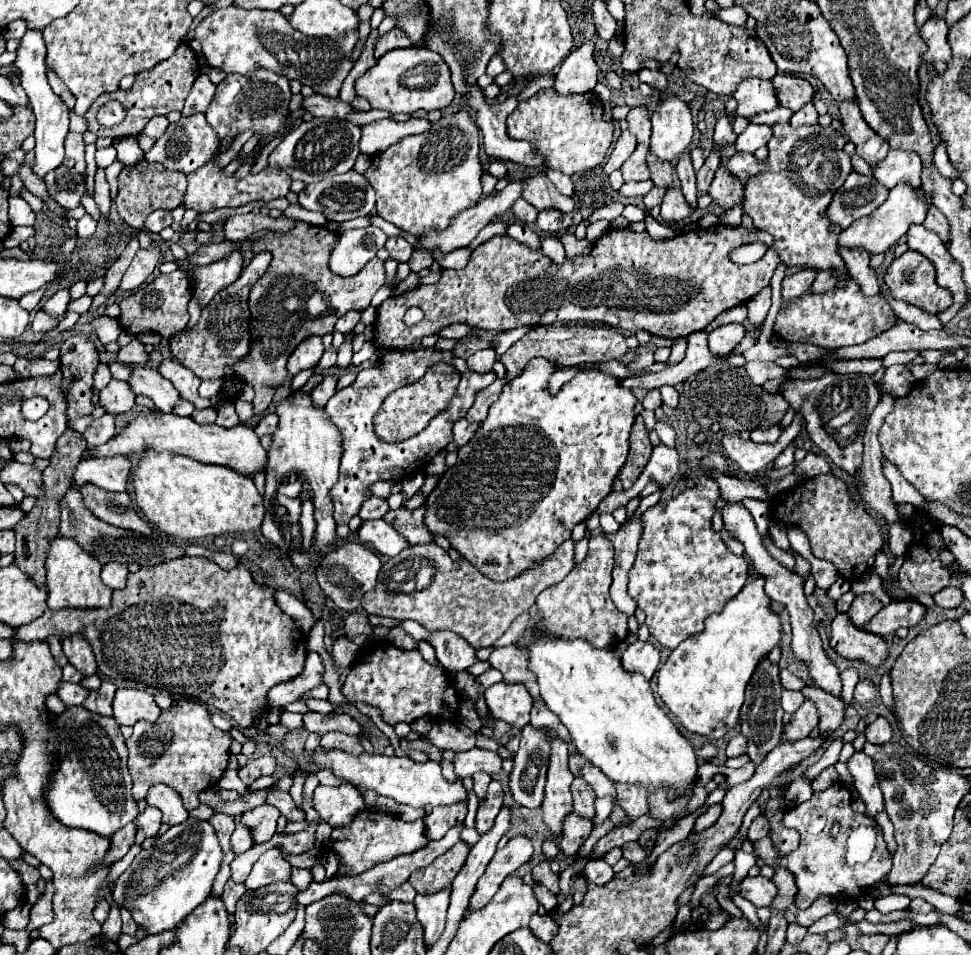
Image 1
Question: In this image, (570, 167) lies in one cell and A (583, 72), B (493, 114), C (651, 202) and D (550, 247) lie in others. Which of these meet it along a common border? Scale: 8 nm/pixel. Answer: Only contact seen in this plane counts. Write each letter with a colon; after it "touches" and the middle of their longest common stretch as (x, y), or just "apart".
A: touches (570, 93)
B: touches (523, 140)
C: apart
D: apart

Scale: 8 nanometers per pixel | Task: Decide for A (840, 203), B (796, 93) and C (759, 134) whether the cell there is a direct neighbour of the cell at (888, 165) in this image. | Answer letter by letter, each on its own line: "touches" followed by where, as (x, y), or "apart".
A: touches (881, 183)
B: apart
C: apart

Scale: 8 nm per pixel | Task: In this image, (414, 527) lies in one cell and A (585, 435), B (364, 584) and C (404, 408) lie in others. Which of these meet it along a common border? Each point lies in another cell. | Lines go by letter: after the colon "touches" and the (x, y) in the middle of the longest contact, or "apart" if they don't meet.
A: touches (424, 522)
B: apart
C: apart

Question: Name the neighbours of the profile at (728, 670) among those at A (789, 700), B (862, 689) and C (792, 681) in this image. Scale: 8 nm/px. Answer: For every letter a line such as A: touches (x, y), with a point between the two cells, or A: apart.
A: apart
B: apart
C: apart

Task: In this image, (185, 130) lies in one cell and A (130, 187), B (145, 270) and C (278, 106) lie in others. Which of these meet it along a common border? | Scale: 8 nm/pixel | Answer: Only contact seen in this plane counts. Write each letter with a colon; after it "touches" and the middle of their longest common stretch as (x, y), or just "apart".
A: touches (164, 166)
B: apart
C: touches (211, 126)

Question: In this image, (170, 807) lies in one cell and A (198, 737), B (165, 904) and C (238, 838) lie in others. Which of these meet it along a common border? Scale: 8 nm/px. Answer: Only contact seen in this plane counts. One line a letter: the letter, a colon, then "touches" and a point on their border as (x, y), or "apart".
A: touches (171, 790)
B: touches (179, 823)
C: apart

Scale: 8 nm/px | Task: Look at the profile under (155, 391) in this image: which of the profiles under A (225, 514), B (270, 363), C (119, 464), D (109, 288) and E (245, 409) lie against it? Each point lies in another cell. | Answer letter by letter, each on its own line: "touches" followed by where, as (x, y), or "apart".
A: apart
B: apart
C: apart
D: apart
E: apart

